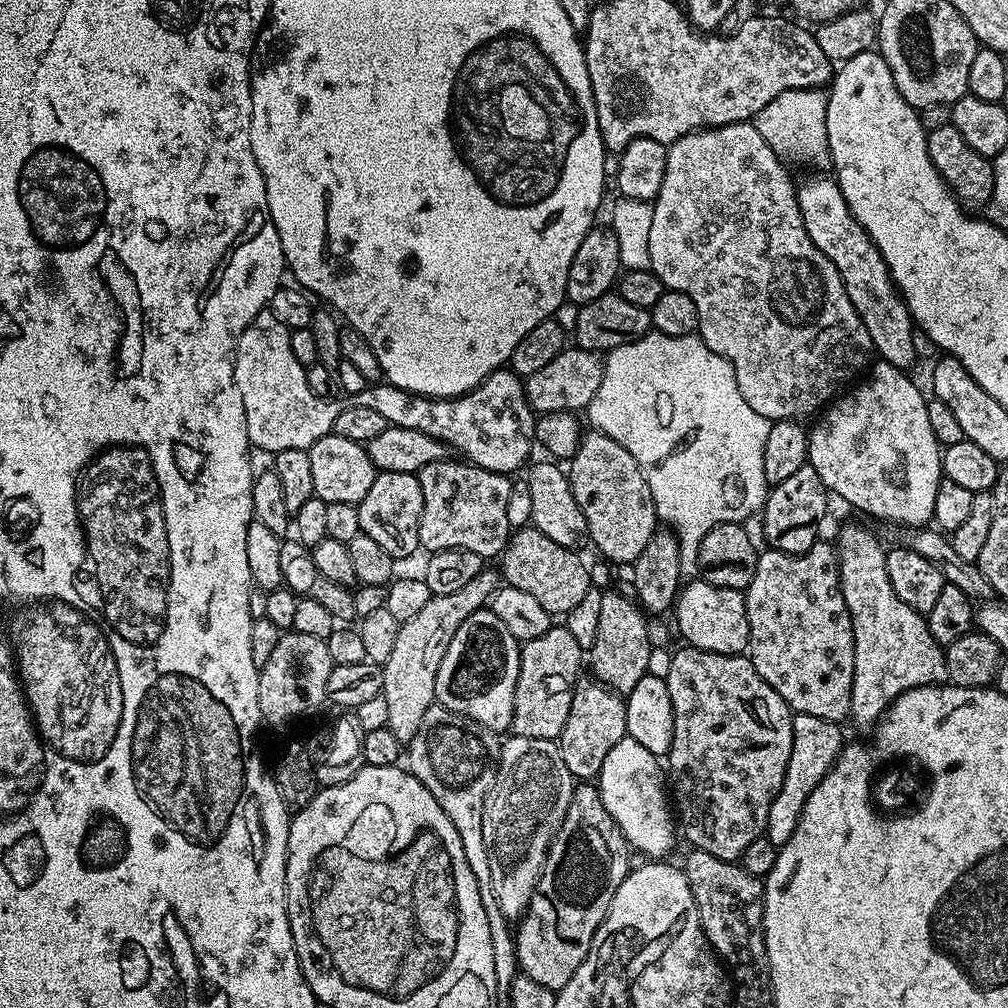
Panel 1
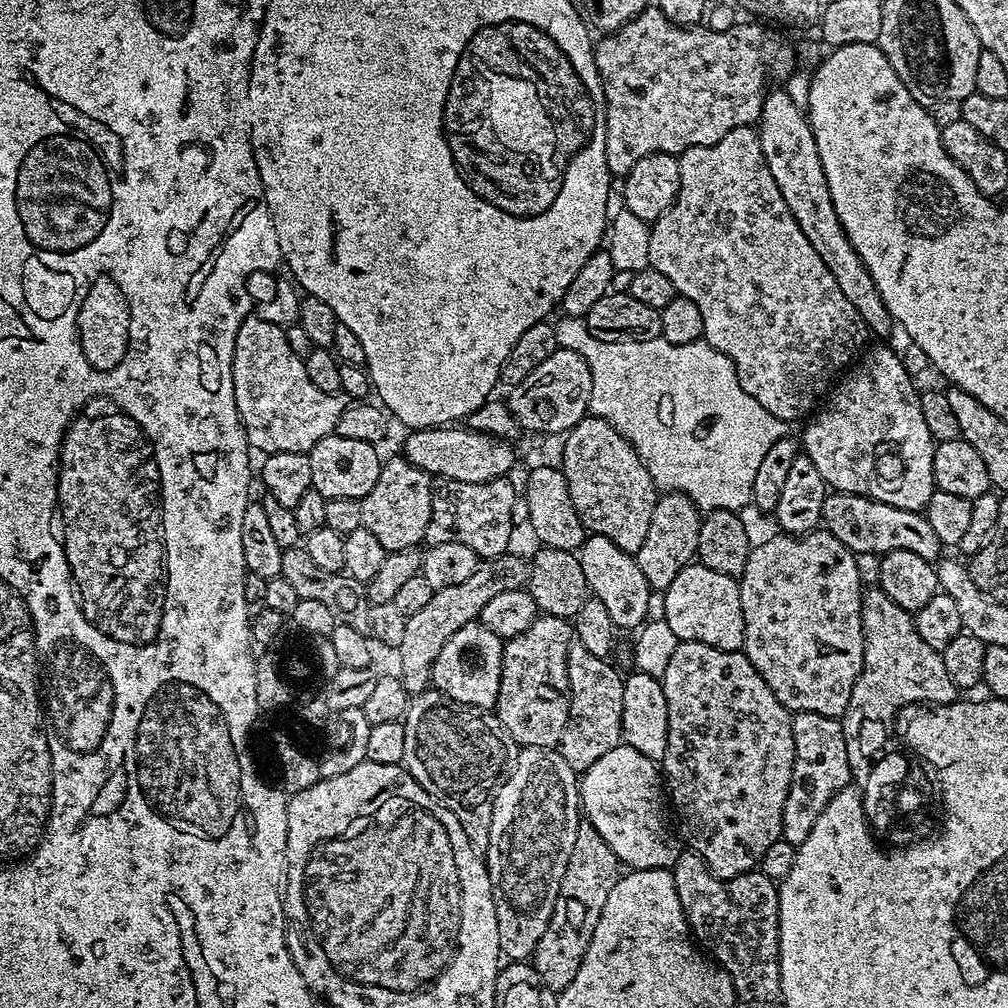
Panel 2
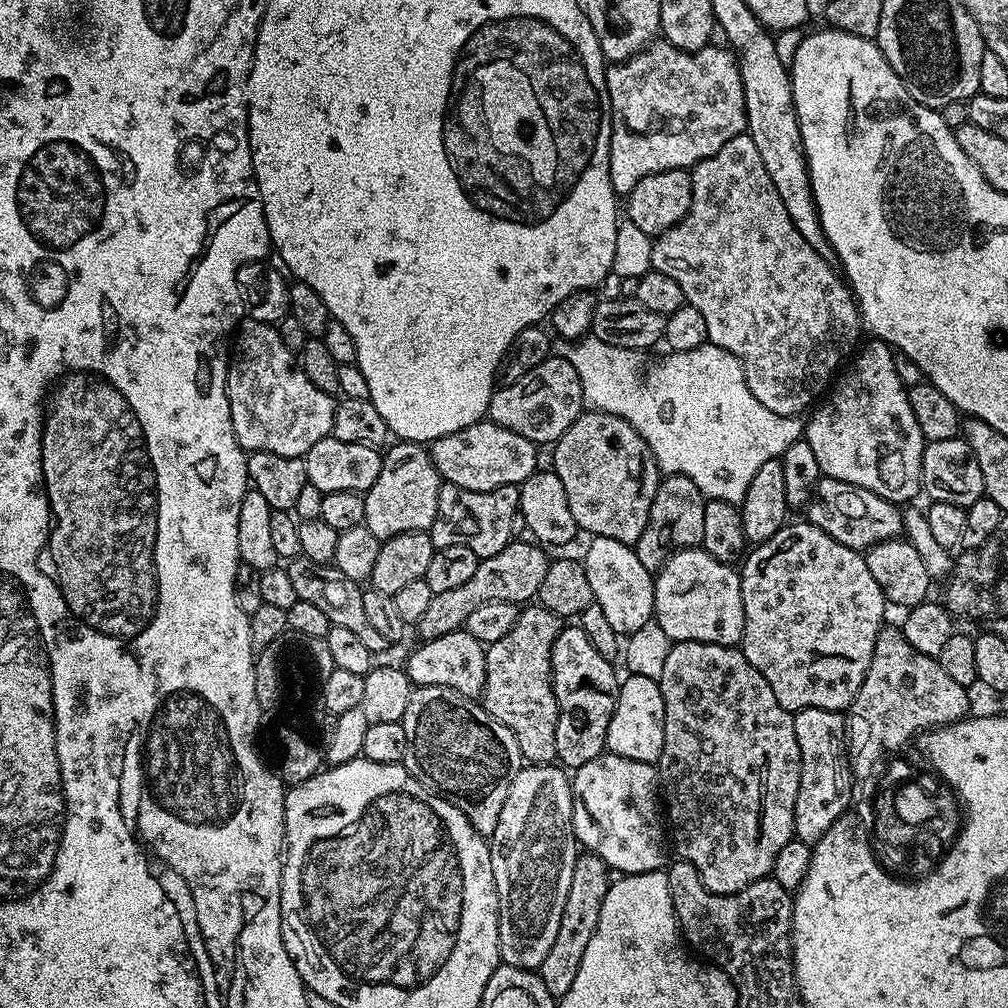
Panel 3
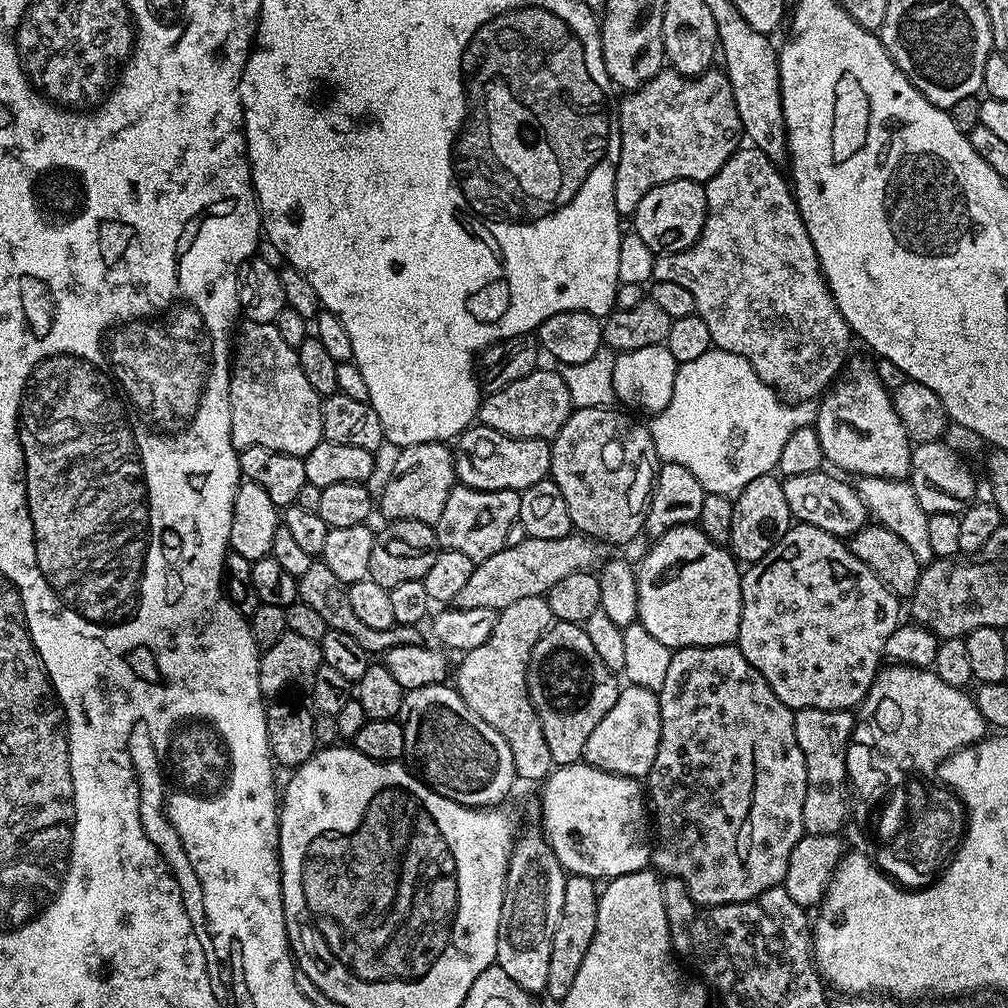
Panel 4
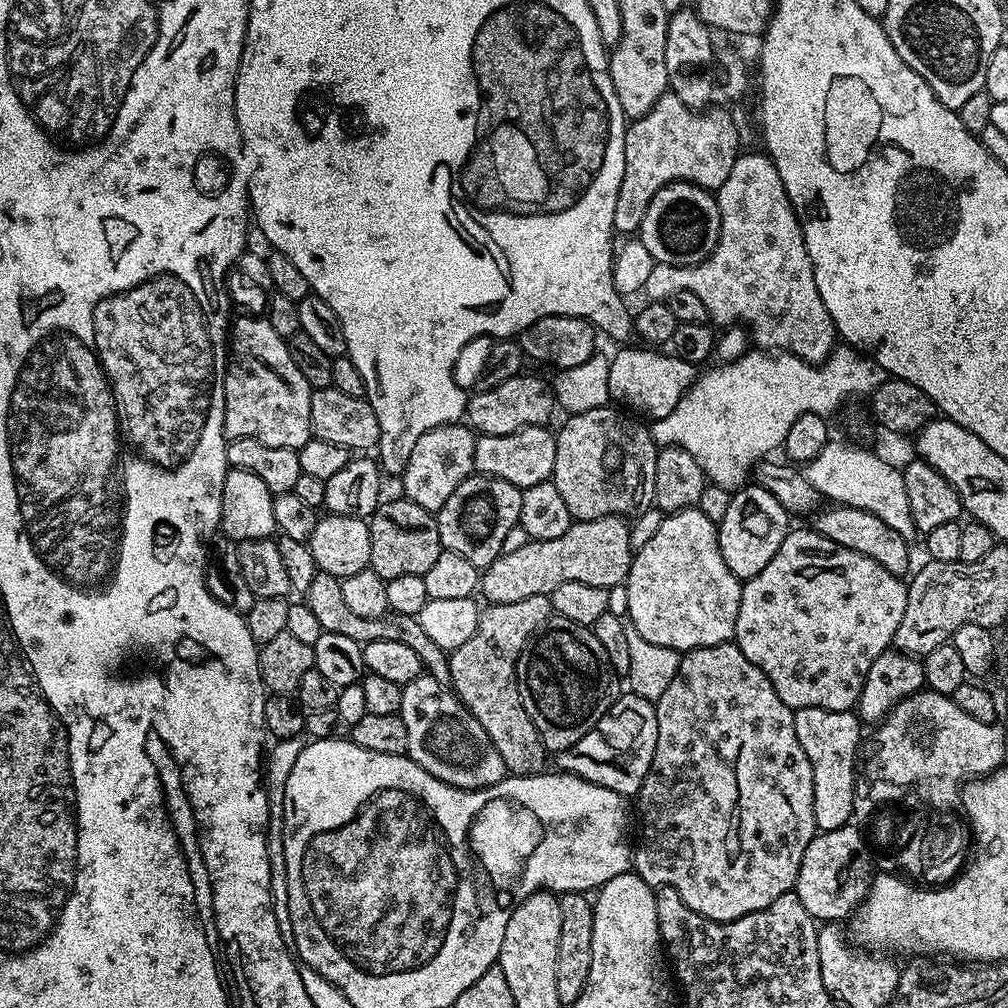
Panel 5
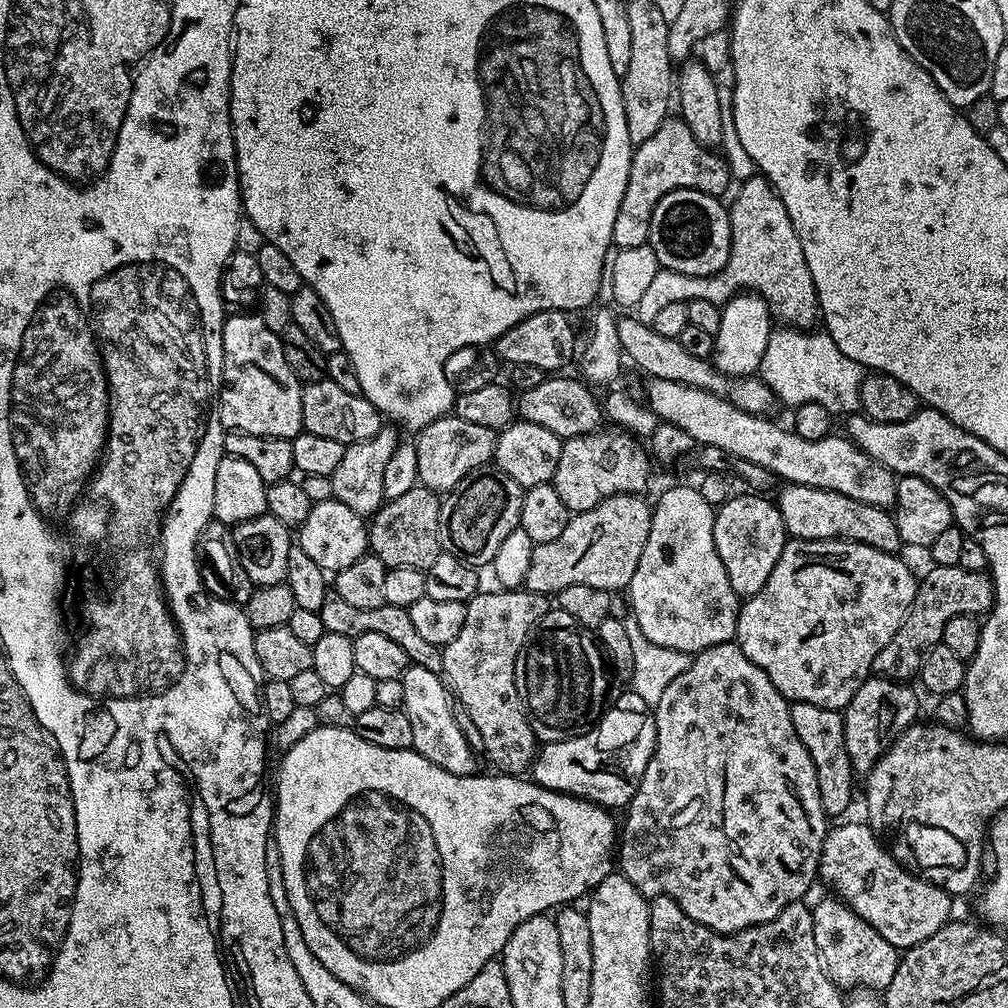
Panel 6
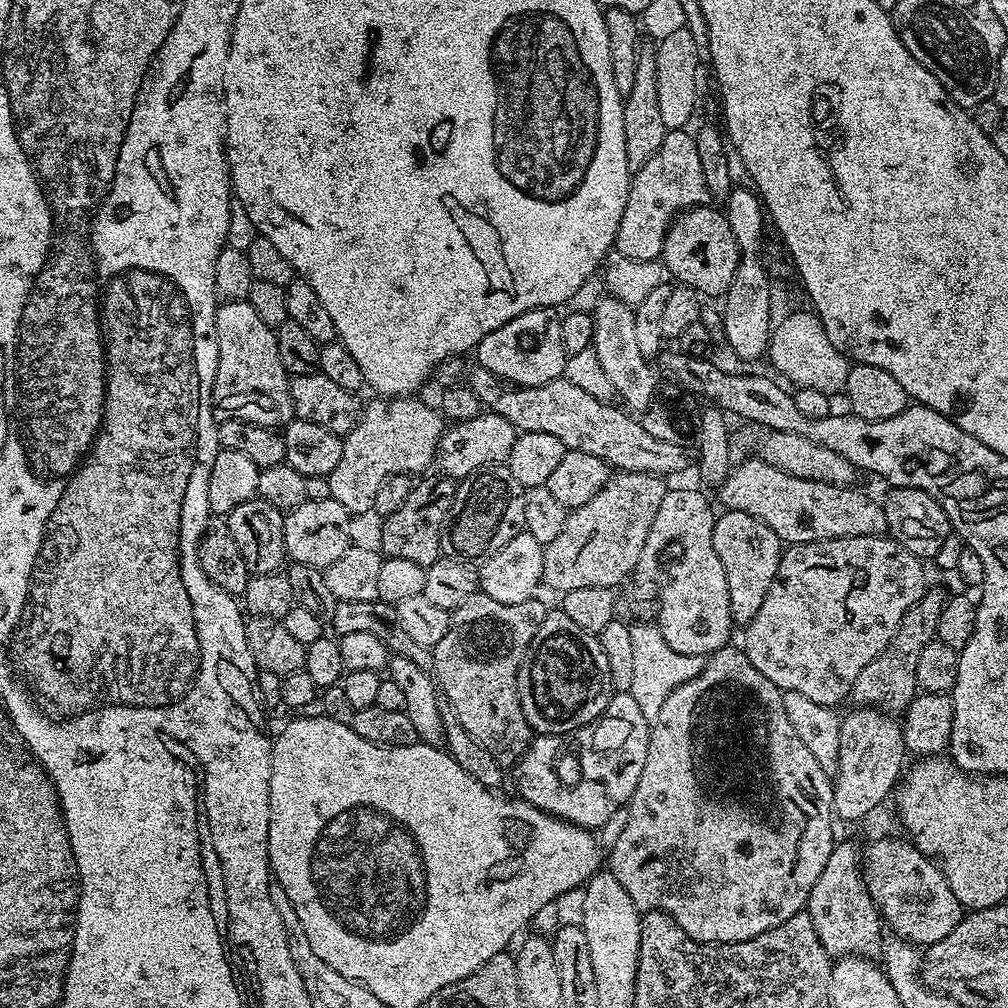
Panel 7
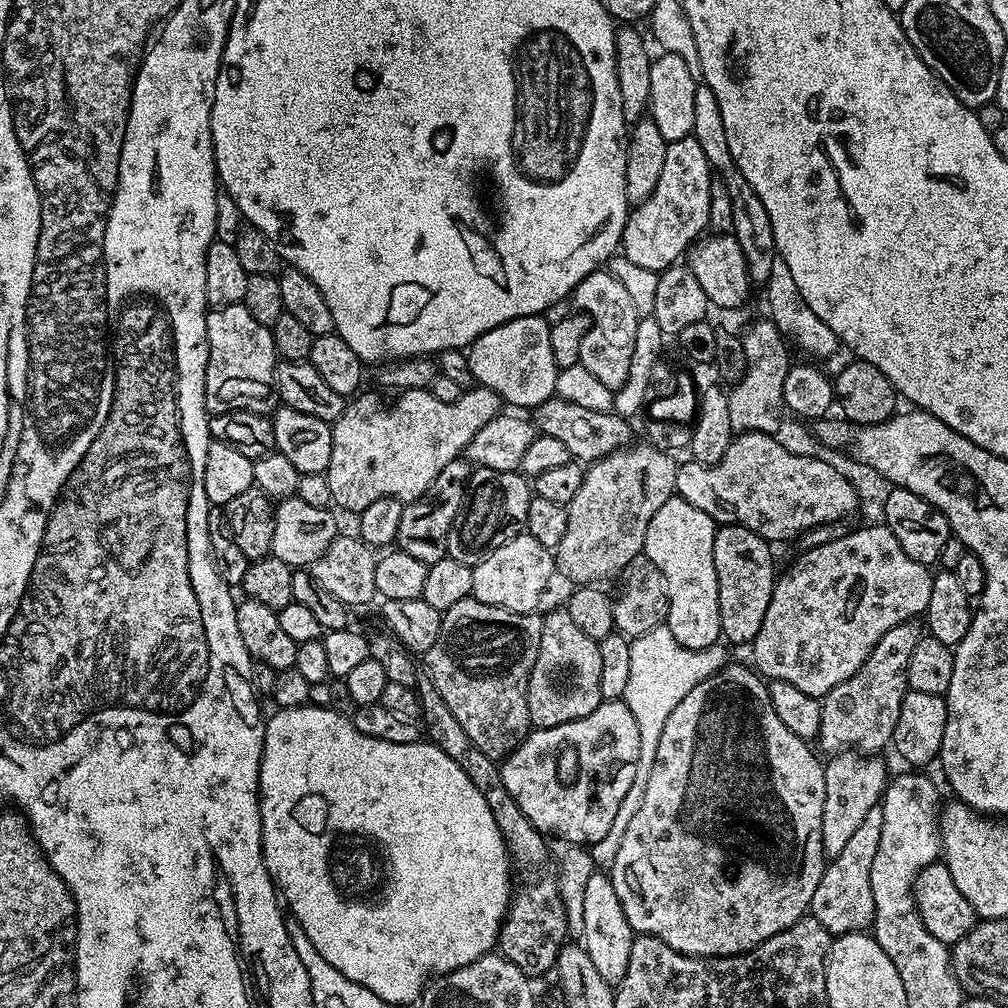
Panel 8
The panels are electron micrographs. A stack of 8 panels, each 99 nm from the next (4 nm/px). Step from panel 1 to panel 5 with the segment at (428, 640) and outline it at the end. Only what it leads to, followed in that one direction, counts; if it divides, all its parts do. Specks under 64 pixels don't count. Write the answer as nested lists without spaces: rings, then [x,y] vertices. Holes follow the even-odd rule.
[[[603,516],[597,520],[577,520],[566,530],[566,534],[549,540],[529,540],[526,546],[518,546],[518,550],[503,551],[497,560],[483,569],[480,577],[479,591],[484,592],[488,604],[505,604],[506,602],[522,602],[522,598],[535,596],[551,596],[562,582],[590,582],[590,586],[602,586],[611,589],[623,585],[628,578],[632,565],[634,543],[632,532],[628,529],[629,521],[623,516]]]

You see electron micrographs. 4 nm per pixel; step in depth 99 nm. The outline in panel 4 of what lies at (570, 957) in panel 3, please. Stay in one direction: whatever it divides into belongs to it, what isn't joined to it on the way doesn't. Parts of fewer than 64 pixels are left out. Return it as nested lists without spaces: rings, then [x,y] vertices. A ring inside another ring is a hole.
[[[568,876],[566,894],[562,902],[562,918],[550,950],[550,974],[546,974],[544,987],[546,996],[553,1002],[562,1001],[566,998],[566,994],[570,994],[570,986],[574,986],[574,977],[582,967],[582,958],[586,958],[586,950],[590,950],[590,942],[598,926],[600,892],[596,884],[597,881],[590,876]]]

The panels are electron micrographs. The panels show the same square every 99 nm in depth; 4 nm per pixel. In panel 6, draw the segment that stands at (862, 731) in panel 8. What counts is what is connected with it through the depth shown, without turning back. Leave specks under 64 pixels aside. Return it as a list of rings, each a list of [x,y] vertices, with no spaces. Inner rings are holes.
[[[932,566],[929,569],[925,576],[919,577],[914,602],[902,626],[898,626],[898,634],[894,634],[894,638],[882,646],[882,654],[874,658],[873,673],[887,676],[889,680],[911,681],[919,673],[926,654],[942,642],[942,630],[946,630],[950,618],[958,618],[958,614],[979,617],[992,609],[996,595],[987,571],[971,572],[959,566]]]

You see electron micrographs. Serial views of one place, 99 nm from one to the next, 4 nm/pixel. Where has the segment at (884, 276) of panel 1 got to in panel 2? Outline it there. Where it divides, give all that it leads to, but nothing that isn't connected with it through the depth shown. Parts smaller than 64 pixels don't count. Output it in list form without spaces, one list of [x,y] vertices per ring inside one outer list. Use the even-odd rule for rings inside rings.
[[[769,91],[764,97],[758,131],[766,166],[770,166],[770,174],[774,174],[774,182],[778,182],[778,190],[782,190],[782,198],[786,198],[786,206],[790,206],[790,214],[794,214],[802,234],[810,238],[810,246],[818,250],[818,258],[826,262],[842,294],[850,298],[850,306],[854,306],[854,310],[858,310],[863,318],[867,331],[876,336],[890,335],[894,329],[890,310],[886,308],[874,278],[870,278],[862,258],[854,250],[846,230],[842,230],[838,214],[834,214],[830,186],[822,170],[822,158],[818,158],[818,146],[814,142],[812,128],[808,125],[805,109],[793,102],[788,91]]]

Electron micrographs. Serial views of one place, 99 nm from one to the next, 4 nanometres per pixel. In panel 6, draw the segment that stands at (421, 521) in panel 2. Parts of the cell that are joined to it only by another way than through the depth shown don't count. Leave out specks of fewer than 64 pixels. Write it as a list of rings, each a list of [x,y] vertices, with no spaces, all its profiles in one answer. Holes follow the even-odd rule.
[[[455,414],[439,416],[420,429],[415,437],[417,481],[437,494],[451,492],[454,486],[458,486],[458,482],[462,482],[462,478],[466,478],[466,474],[485,467],[493,459],[496,437],[497,433],[493,429],[478,426],[475,422],[466,422],[466,418],[458,418]]]

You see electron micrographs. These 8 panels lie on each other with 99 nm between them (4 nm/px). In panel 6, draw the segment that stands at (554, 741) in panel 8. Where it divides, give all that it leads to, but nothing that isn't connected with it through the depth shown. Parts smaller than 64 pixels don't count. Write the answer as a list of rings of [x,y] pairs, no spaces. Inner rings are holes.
[[[625,690],[587,732],[569,740],[545,743],[532,761],[530,776],[535,783],[555,792],[582,796],[601,808],[623,809],[638,790],[655,745],[653,709],[636,692]]]

